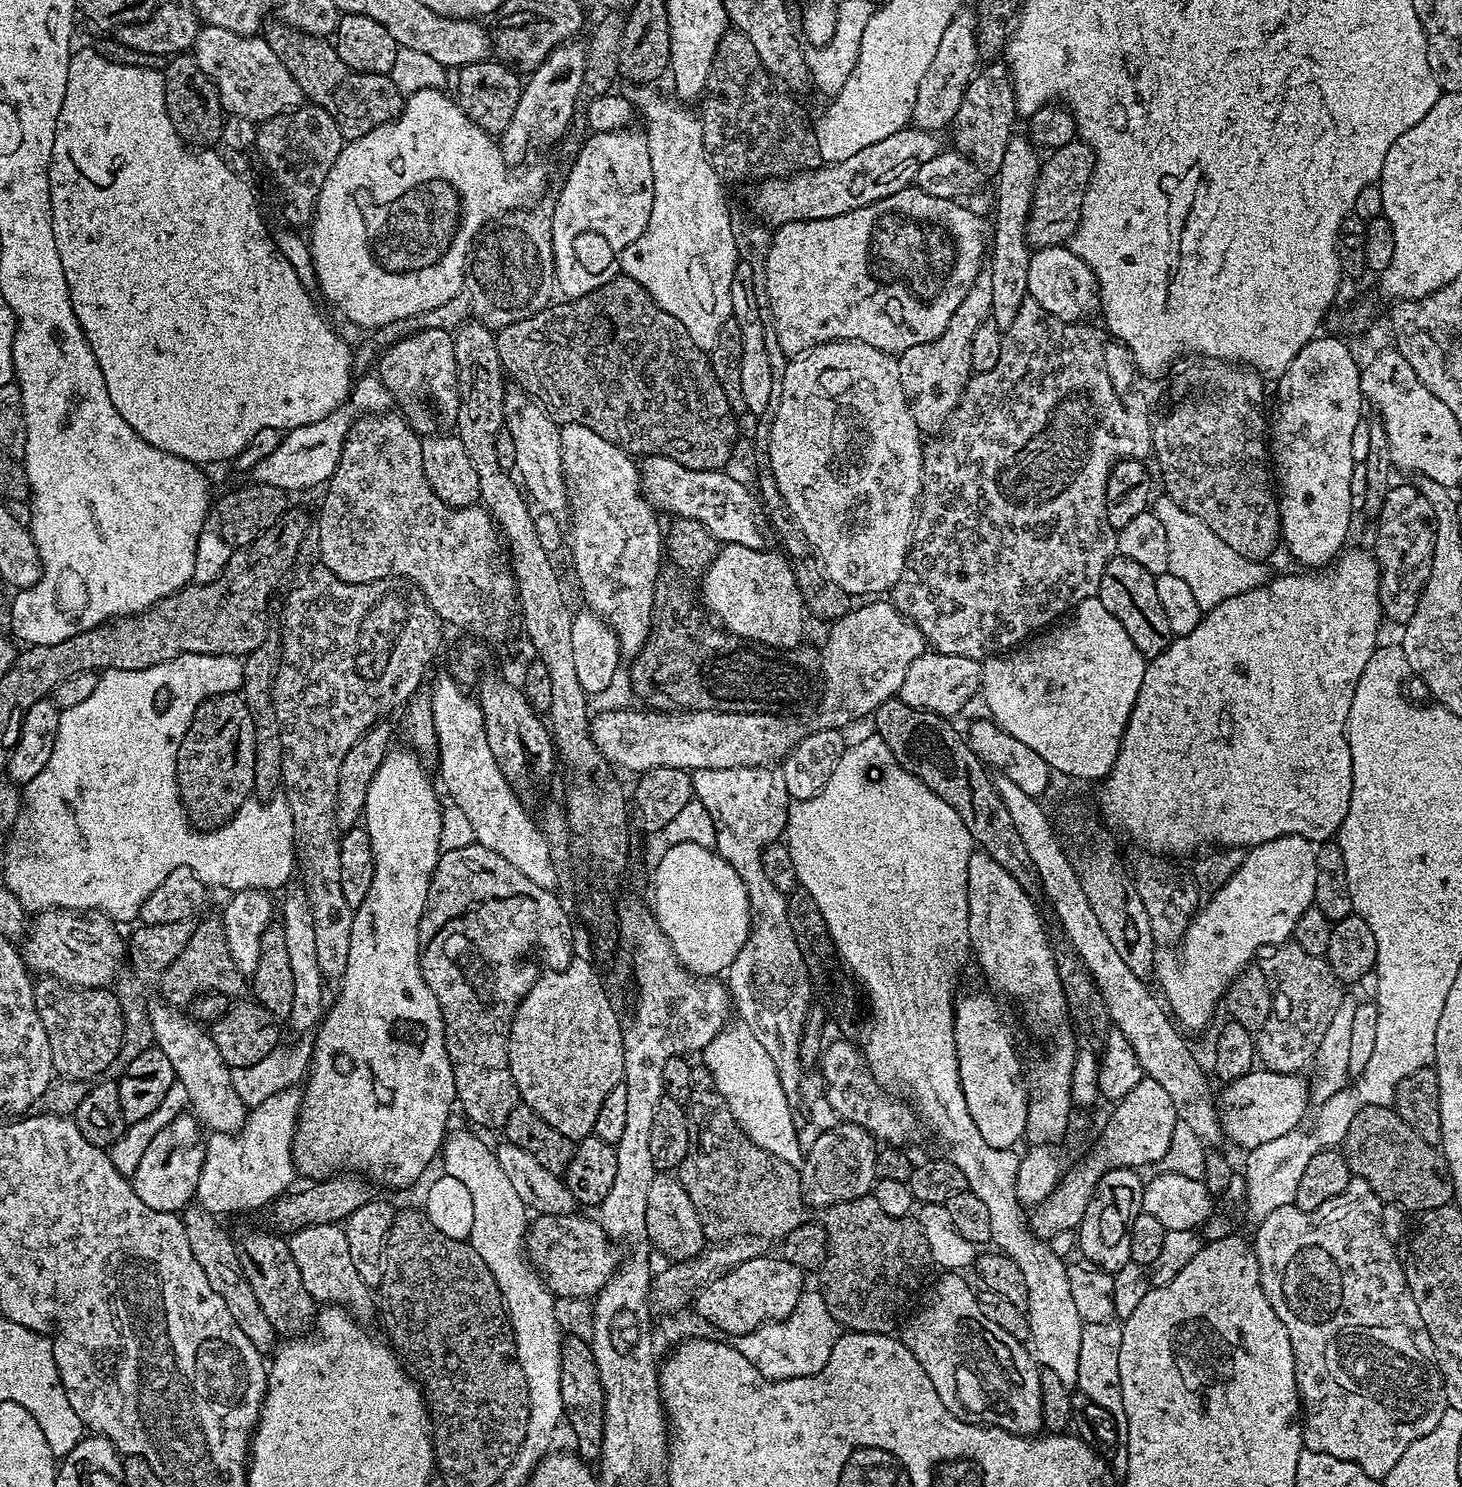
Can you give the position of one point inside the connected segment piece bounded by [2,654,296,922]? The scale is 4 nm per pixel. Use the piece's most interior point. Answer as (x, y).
(106, 823)

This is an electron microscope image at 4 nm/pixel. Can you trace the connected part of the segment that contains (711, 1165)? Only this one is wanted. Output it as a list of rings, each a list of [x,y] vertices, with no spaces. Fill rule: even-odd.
[[[703,1066],[693,1067],[690,1074],[690,1094],[686,1101],[688,1114],[688,1149],[686,1158],[678,1169],[678,1179],[690,1194],[690,1202],[694,1202],[694,1210],[704,1227],[705,1237],[709,1241],[722,1241],[736,1235],[750,1235],[754,1232],[756,1216],[768,1216],[764,1224],[779,1234],[787,1234],[794,1227],[792,1220],[792,1200],[801,1199],[800,1173],[782,1158],[762,1150],[748,1135],[741,1130],[734,1114],[730,1114],[730,1106],[718,1094],[708,1069]]]

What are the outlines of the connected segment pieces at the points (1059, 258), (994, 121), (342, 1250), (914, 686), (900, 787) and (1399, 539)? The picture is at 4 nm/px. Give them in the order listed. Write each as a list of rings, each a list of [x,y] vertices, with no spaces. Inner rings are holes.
[[[1065,245],[1035,249],[1030,258],[1030,270],[1026,270],[1026,282],[1030,299],[1038,302],[1042,310],[1054,314],[1054,318],[1065,320],[1068,324],[1087,321],[1087,316],[1099,309],[1100,291],[1096,288],[1090,266]]]
[[[1004,62],[985,63],[966,86],[966,94],[962,94],[962,106],[958,106],[958,114],[953,118],[950,125],[952,140],[956,143],[953,145],[963,152],[965,156],[969,157],[985,177],[995,177],[1002,166],[1007,144],[1014,139],[1015,132],[1012,131],[1016,128],[1016,120],[1018,121],[1018,113],[1016,111],[1011,69]]]
[[[339,1223],[310,1225],[298,1229],[287,1237],[290,1254],[298,1262],[298,1274],[302,1274],[302,1286],[312,1295],[320,1306],[342,1307],[348,1301],[356,1307],[356,1312],[367,1315],[371,1311],[366,1283],[362,1282],[354,1262],[350,1258],[350,1245],[346,1243],[346,1234]]]
[[[925,650],[921,656],[914,658],[914,662],[910,662],[910,670],[906,670],[906,678],[902,678],[898,699],[906,702],[906,706],[921,708],[945,718],[956,718],[967,706],[968,699],[980,691],[980,665],[978,660]]]
[[[869,734],[853,748],[845,747],[826,786],[814,798],[795,801],[789,807],[783,835],[788,838],[786,847],[794,870],[812,889],[812,898],[823,909],[821,916],[827,916],[840,952],[868,980],[868,992],[876,1000],[876,1012],[880,1012],[876,1036],[880,1040],[868,1044],[866,1055],[872,1056],[867,1065],[873,1076],[900,1080],[899,1091],[912,1104],[920,1100],[918,1104],[928,1108],[918,1114],[921,1121],[928,1116],[970,1116],[970,1110],[964,1112],[966,1094],[960,1096],[958,1054],[952,1056],[956,1010],[948,1012],[948,979],[970,960],[967,883],[974,841],[966,822],[922,781],[902,770],[880,736]],[[884,924],[892,924],[896,932],[884,932]]]
[[[1408,484],[1389,487],[1378,517],[1380,525],[1376,528],[1374,555],[1380,568],[1380,611],[1397,626],[1414,618],[1414,610],[1420,601],[1418,593],[1424,580],[1420,576],[1420,532],[1424,532],[1424,528],[1420,528],[1420,516],[1431,521],[1434,513],[1432,504],[1421,494],[1419,487],[1412,485],[1411,488]]]

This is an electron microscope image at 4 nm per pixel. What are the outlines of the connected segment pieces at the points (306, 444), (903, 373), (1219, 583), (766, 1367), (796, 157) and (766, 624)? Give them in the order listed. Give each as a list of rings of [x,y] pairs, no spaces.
[[[364,374],[361,376],[364,377],[361,380],[359,377],[353,383],[347,402],[339,404],[334,411],[326,414],[326,418],[322,418],[318,422],[291,429],[281,439],[278,450],[274,450],[274,454],[270,454],[270,458],[262,458],[262,462],[258,462],[258,466],[252,468],[251,479],[261,484],[278,486],[289,494],[304,492],[307,488],[316,488],[319,484],[321,487],[331,480],[340,461],[348,432],[352,428],[352,421],[365,413],[389,411],[394,404],[392,396],[386,390],[379,375]]]
[[[982,270],[974,278],[974,286],[962,298],[950,326],[938,334],[936,340],[922,342],[922,346],[910,346],[910,350],[899,353],[896,365],[902,390],[906,394],[908,412],[914,418],[916,427],[924,434],[936,434],[944,427],[950,414],[958,406],[973,375],[970,362],[970,342],[974,342],[974,333],[982,322],[990,319],[994,312],[994,282],[991,271]]]
[[[1166,494],[1155,497],[1154,511],[1158,522],[1166,529],[1166,542],[1170,546],[1170,562],[1168,571],[1182,578],[1201,610],[1207,610],[1226,602],[1226,598],[1234,598],[1234,594],[1246,594],[1246,590],[1254,590],[1262,586],[1270,576],[1270,572],[1264,569],[1265,565],[1259,560],[1251,560],[1238,550],[1230,550],[1210,526],[1206,526],[1194,514],[1182,510]]]
[[[805,1290],[792,1313],[784,1320],[773,1320],[753,1332],[735,1337],[734,1347],[768,1380],[789,1380],[813,1376],[830,1362],[830,1350],[842,1334],[840,1323],[830,1314],[823,1291]]]
[[[735,30],[725,32],[718,42],[718,50],[710,66],[708,86],[702,96],[705,150],[721,181],[728,183],[729,180],[732,184],[738,183],[739,180],[759,182],[773,176],[803,172],[805,168],[815,167],[819,163],[820,151],[813,125],[804,121],[803,114],[791,100],[793,97],[783,94],[788,95],[778,87],[772,73],[764,69],[762,58],[758,58],[758,50],[754,50],[750,38]]]
[[[723,545],[712,559],[712,565],[704,571],[702,603],[733,636],[754,640],[767,648],[795,648],[803,641],[800,639],[804,636],[806,621],[800,581],[793,565],[779,551],[768,551]]]

